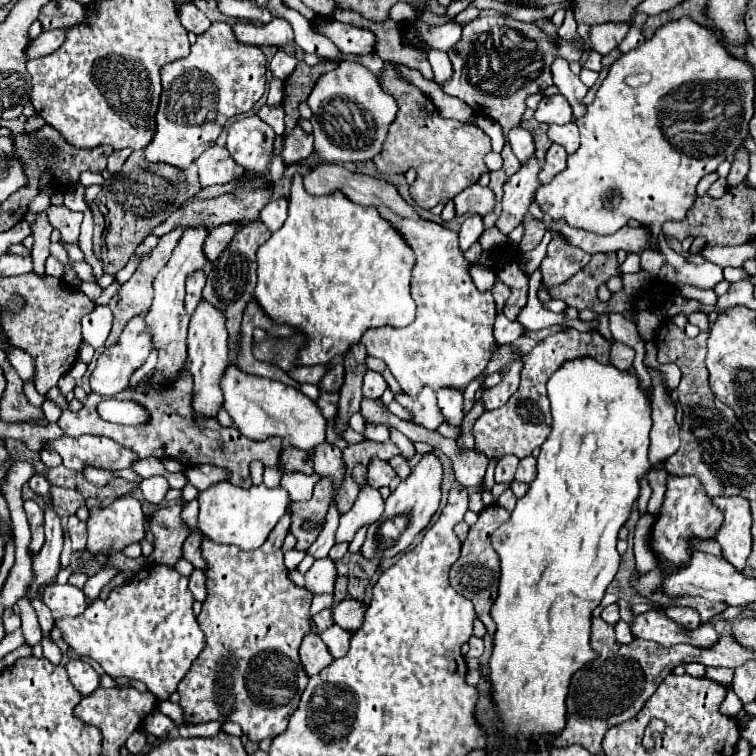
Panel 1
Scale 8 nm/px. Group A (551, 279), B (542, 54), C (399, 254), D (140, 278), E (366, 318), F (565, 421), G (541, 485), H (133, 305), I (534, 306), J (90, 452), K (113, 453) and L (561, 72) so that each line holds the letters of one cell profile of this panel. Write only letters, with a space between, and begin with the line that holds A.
A
B
C E
D H
F G
I
J K
L

